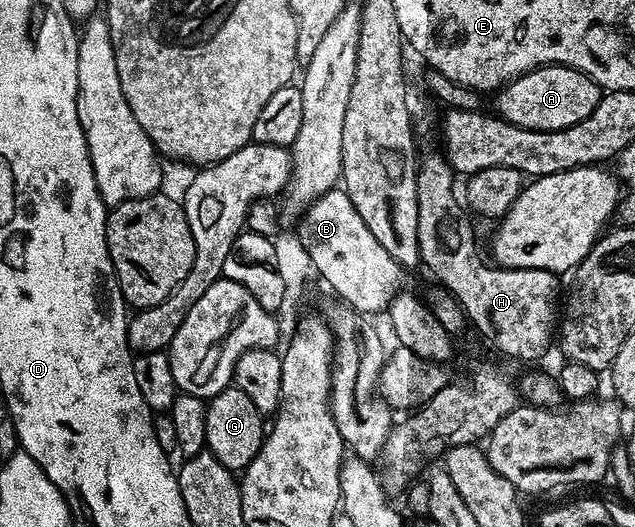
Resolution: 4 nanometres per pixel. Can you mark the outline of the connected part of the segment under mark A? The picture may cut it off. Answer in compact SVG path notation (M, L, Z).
M544 64L497 89L496 112L509 124L528 130L564 130L568 126L576 126L576 122L584 122L584 118L596 110L603 95L604 89L588 74L563 64Z

